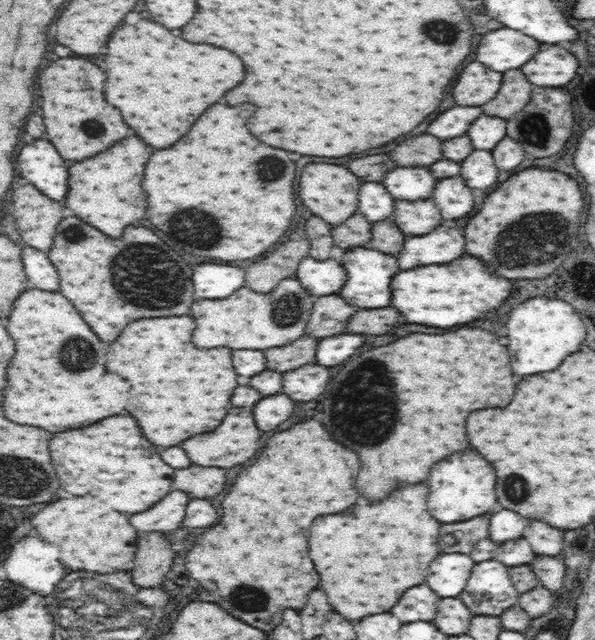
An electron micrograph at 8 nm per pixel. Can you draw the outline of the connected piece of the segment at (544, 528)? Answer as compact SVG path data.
M530 521L524 529L524 537L528 539L536 555L558 555L562 551L560 529L554 529L544 521Z

